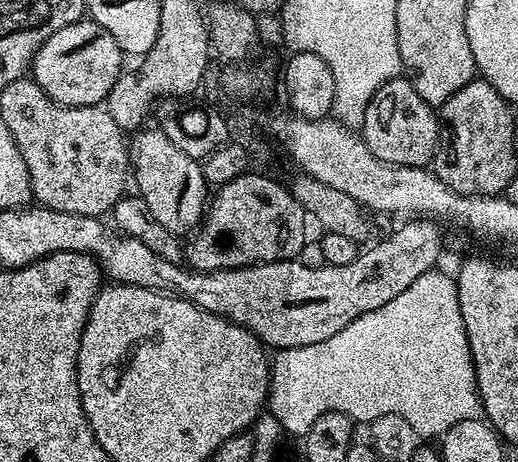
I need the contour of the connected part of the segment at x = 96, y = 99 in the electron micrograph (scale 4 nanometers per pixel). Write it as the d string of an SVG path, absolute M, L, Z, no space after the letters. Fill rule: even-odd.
M90 17L58 29L36 50L30 68L31 78L56 103L64 107L95 107L108 98L110 89L122 74L122 52L118 41Z

